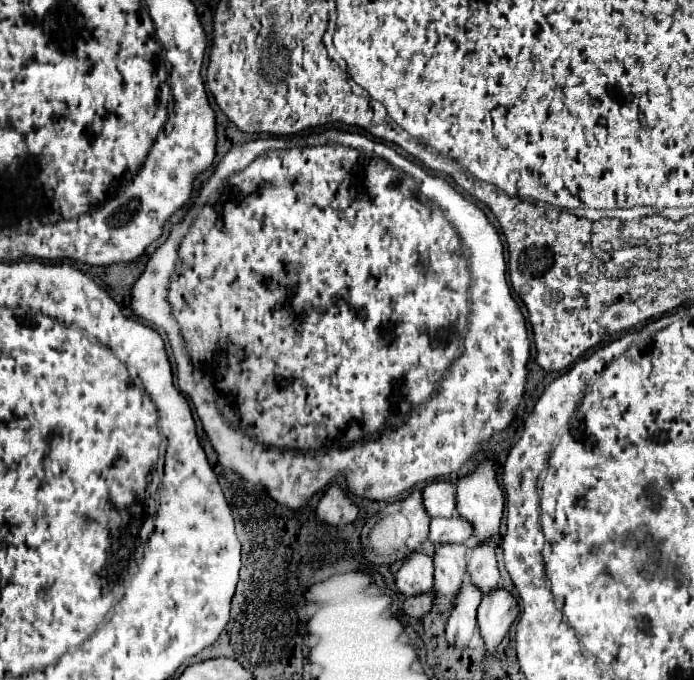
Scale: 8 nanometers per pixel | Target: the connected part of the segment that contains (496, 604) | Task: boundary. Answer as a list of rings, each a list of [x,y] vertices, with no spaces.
[[[498,587],[482,595],[482,603],[478,607],[478,627],[488,653],[496,651],[518,613],[518,601],[510,591]]]

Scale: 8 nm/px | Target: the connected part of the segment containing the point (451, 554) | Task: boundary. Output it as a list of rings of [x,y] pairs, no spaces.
[[[436,545],[434,553],[434,593],[438,597],[436,611],[448,615],[454,597],[460,591],[460,585],[464,581],[466,565],[468,565],[468,547],[466,545]]]

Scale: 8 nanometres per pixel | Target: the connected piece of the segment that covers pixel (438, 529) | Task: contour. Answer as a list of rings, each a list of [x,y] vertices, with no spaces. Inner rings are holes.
[[[454,515],[450,519],[434,517],[430,521],[430,541],[436,543],[466,543],[470,539],[470,525],[462,517]]]

